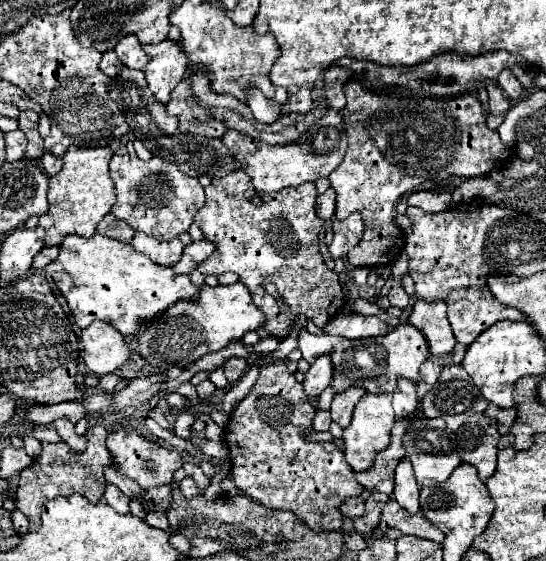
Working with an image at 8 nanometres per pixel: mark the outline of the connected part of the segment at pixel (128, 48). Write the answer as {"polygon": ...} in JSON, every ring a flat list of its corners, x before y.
{"polygon":[[124,36,118,44,116,44,116,54,118,58,128,66,128,68,136,68,136,70,144,70,148,64,148,56,142,50,142,44,138,42,136,36]]}

